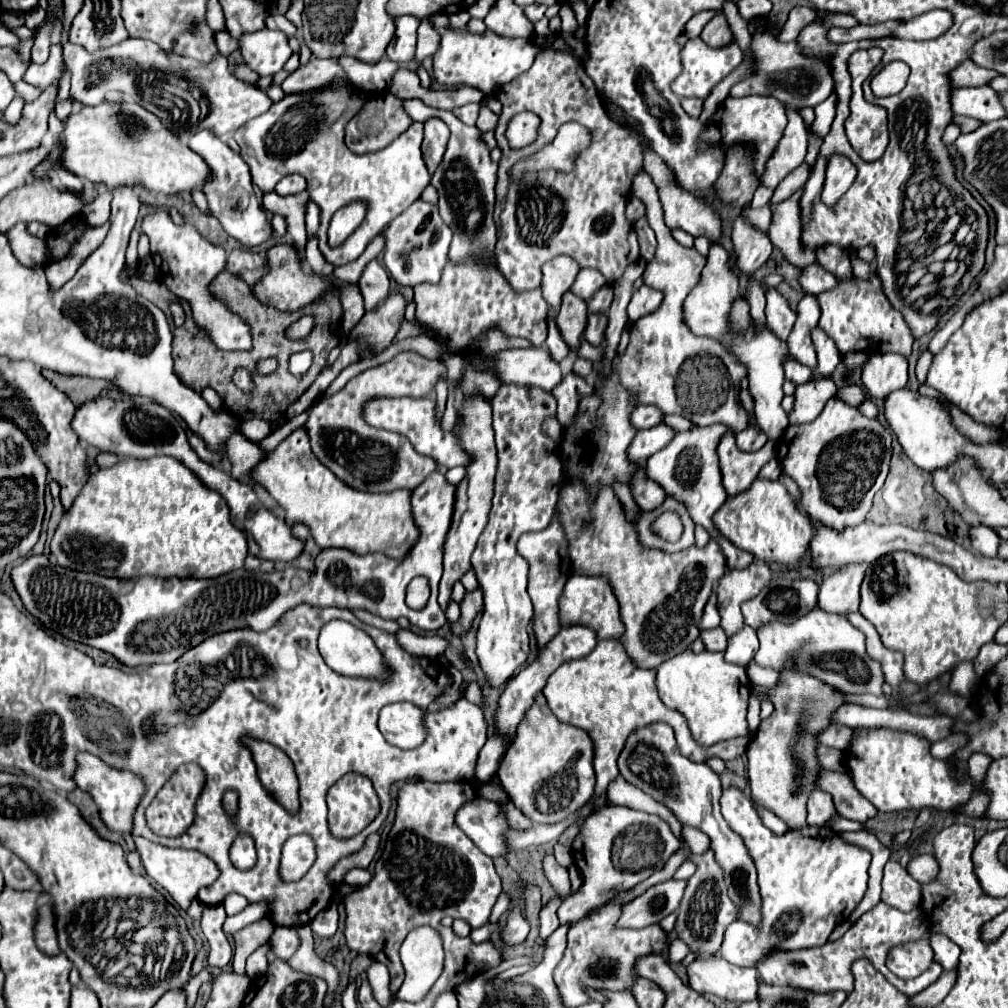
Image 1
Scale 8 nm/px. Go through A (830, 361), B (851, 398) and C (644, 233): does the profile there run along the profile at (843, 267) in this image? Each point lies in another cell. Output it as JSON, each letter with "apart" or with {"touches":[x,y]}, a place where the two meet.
{"A":"apart","B":"apart","C":"apart"}

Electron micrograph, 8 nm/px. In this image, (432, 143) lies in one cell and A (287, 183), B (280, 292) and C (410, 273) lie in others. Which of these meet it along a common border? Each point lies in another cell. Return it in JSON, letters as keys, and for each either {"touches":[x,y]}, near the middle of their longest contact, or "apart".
{"A":"apart","B":"apart","C":"apart"}

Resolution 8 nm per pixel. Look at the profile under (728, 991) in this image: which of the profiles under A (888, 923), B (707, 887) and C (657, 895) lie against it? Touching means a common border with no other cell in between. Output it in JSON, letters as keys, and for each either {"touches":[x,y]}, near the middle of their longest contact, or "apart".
{"A":{"touches":[758,974]},"B":{"touches":[707,957]},"C":"apart"}

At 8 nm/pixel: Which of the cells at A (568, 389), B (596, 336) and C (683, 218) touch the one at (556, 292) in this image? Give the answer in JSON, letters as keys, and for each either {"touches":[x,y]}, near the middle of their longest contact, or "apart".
{"A":"apart","B":"apart","C":"apart"}

